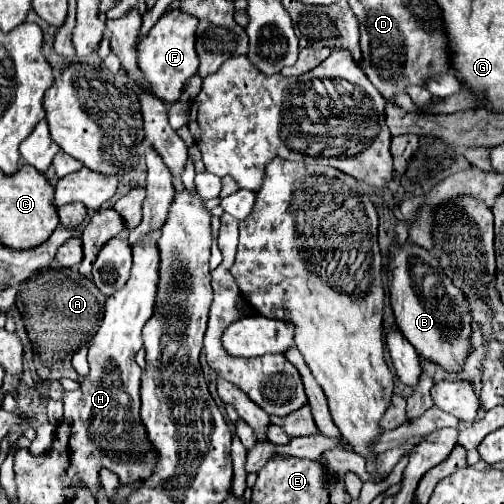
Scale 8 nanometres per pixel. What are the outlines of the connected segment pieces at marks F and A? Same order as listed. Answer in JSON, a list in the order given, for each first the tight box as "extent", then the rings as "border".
[{"extent":[137,9,199,103],"border":[[[171,9],[159,17],[153,29],[139,43],[139,57],[137,57],[139,69],[145,73],[145,79],[149,81],[153,95],[157,95],[165,103],[175,103],[181,95],[185,81],[197,73],[199,59],[195,49],[197,39],[195,33],[197,33],[197,17],[181,9]]]},{"extent":[17,267,105,381],"border":[[[47,267],[29,277],[17,287],[17,307],[23,313],[29,339],[35,349],[35,369],[41,379],[53,381],[61,377],[77,379],[71,357],[77,349],[87,345],[103,319],[105,295],[93,285],[91,279],[79,275],[75,269]]]}]

